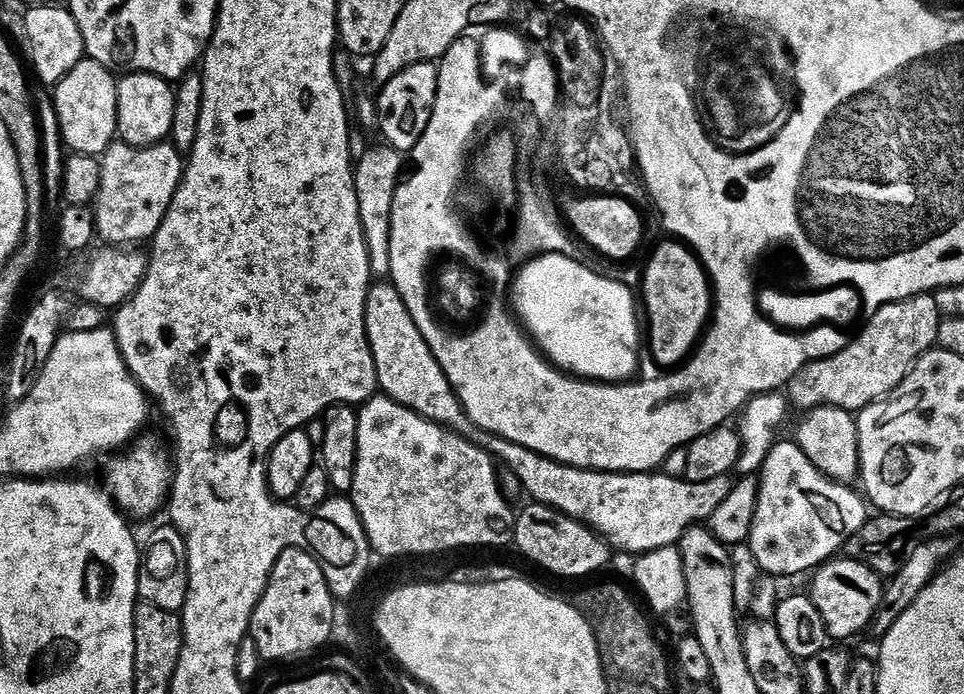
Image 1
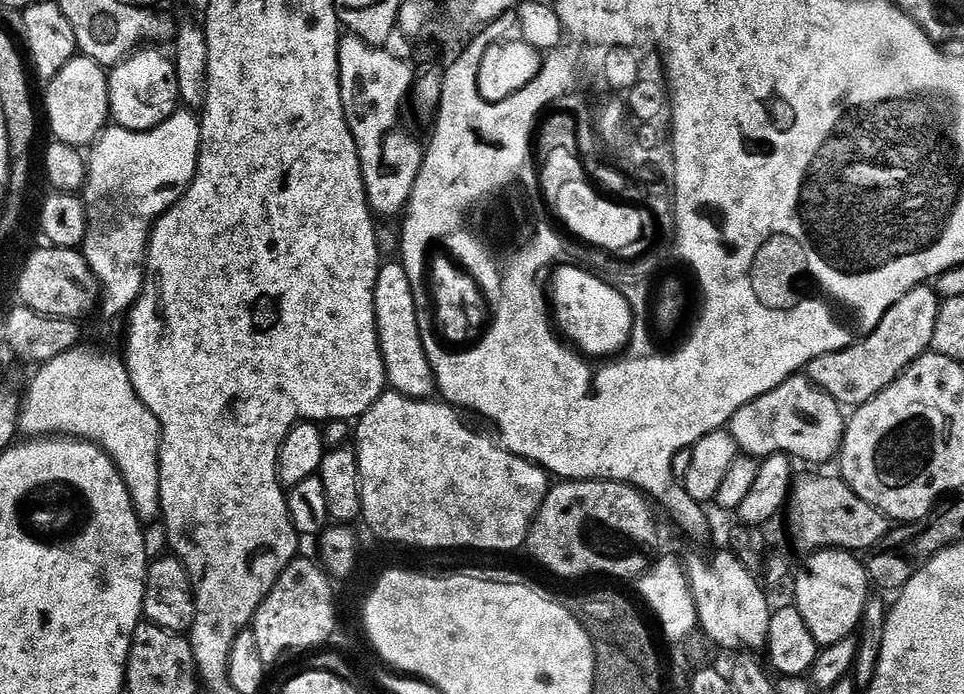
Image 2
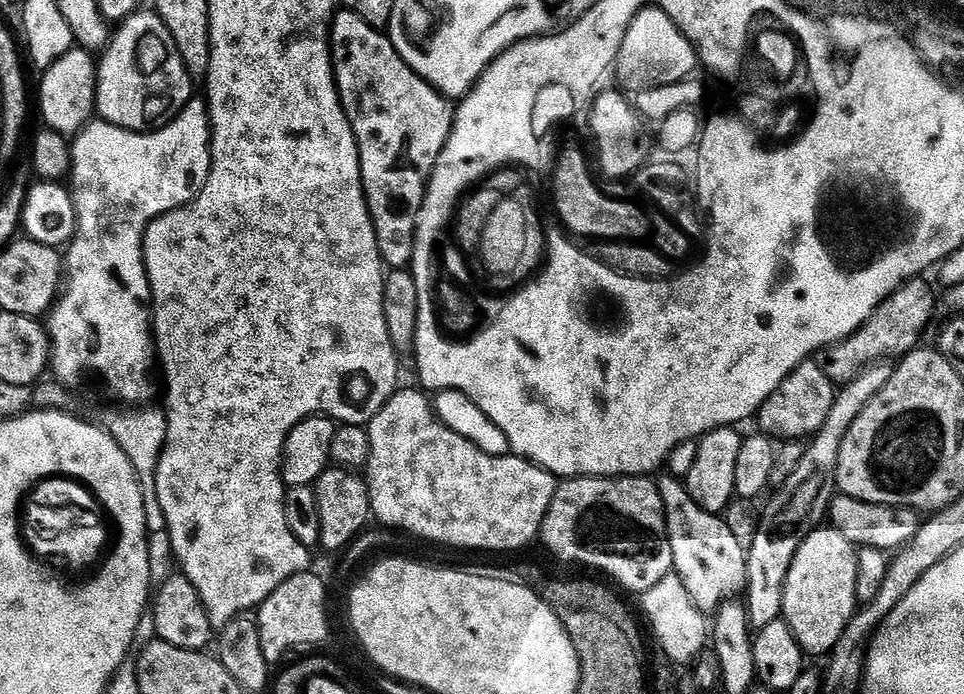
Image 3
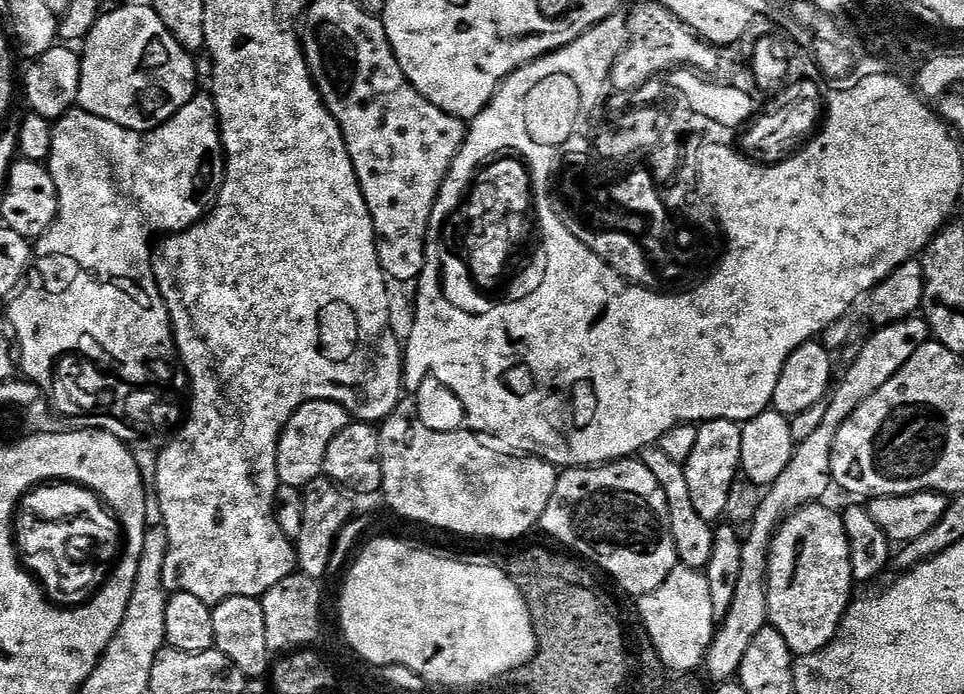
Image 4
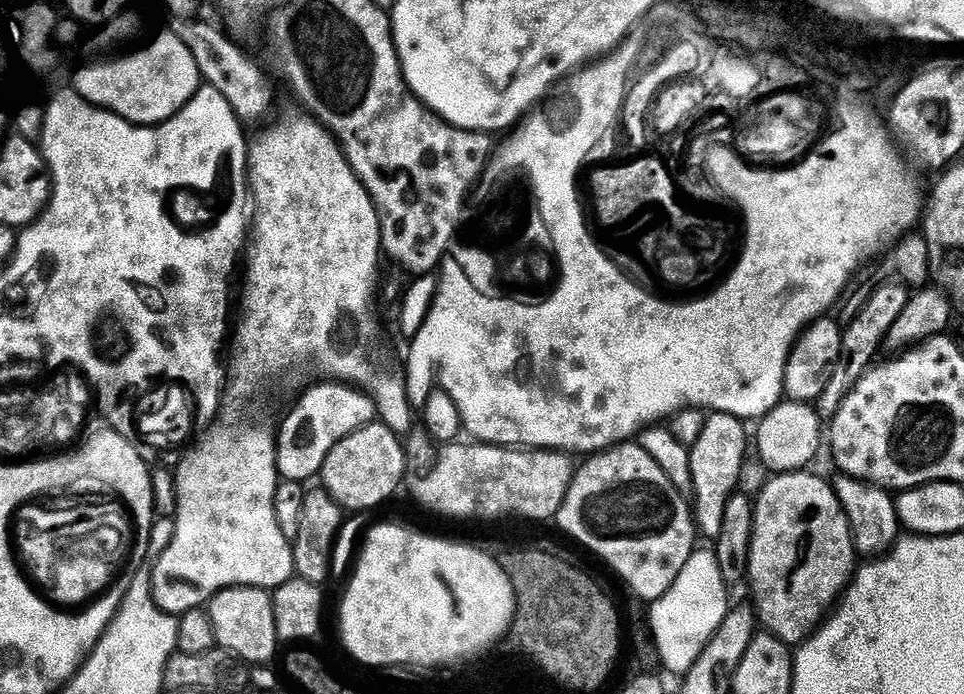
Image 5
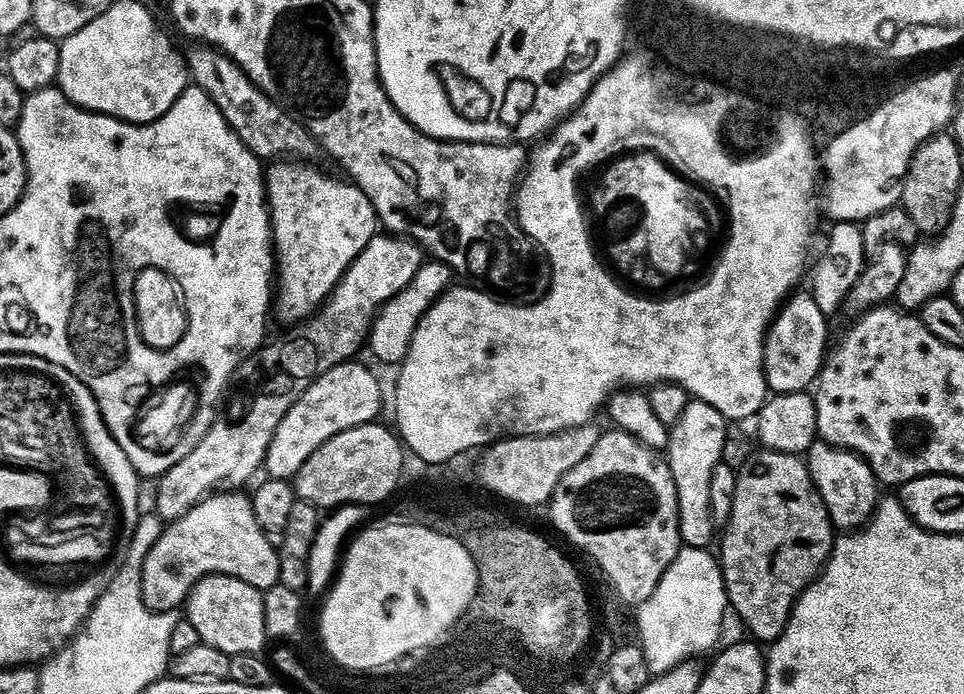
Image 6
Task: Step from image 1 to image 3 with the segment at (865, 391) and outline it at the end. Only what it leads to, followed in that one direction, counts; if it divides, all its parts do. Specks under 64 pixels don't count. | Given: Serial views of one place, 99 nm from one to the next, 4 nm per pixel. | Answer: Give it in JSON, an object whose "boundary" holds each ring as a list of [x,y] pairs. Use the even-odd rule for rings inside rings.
{"boundary":[[[924,278],[906,280],[876,307],[870,319],[866,320],[854,334],[819,348],[814,357],[816,365],[823,370],[826,378],[832,380],[833,384],[846,385],[852,379],[858,378],[860,372],[872,364],[881,363],[885,358],[892,358],[888,356],[896,356],[895,358],[907,356],[921,343],[920,335],[927,330],[928,323],[931,322],[935,312],[936,296]]]}

